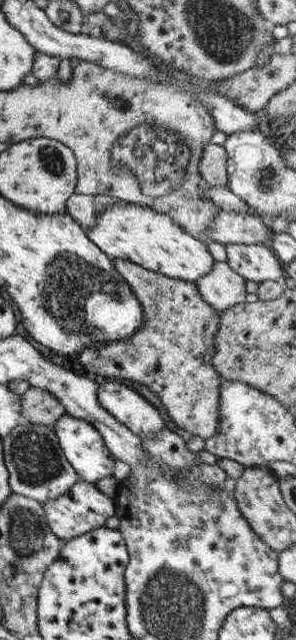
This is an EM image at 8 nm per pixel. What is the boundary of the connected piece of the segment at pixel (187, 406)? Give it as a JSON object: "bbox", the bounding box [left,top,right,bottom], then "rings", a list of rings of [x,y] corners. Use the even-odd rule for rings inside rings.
{"bbox":[76,259,221,439],"rings":[[[112,259],[117,274],[127,283],[130,291],[143,309],[143,322],[129,337],[85,347],[76,356],[85,371],[111,377],[121,377],[136,381],[151,390],[163,404],[167,416],[181,429],[190,435],[207,439],[217,429],[219,408],[219,384],[221,377],[213,369],[211,357],[214,353],[213,336],[219,326],[221,313],[213,311],[213,307],[205,303],[197,292],[193,282],[167,278],[165,275],[148,271],[144,267],[123,259]]]}

